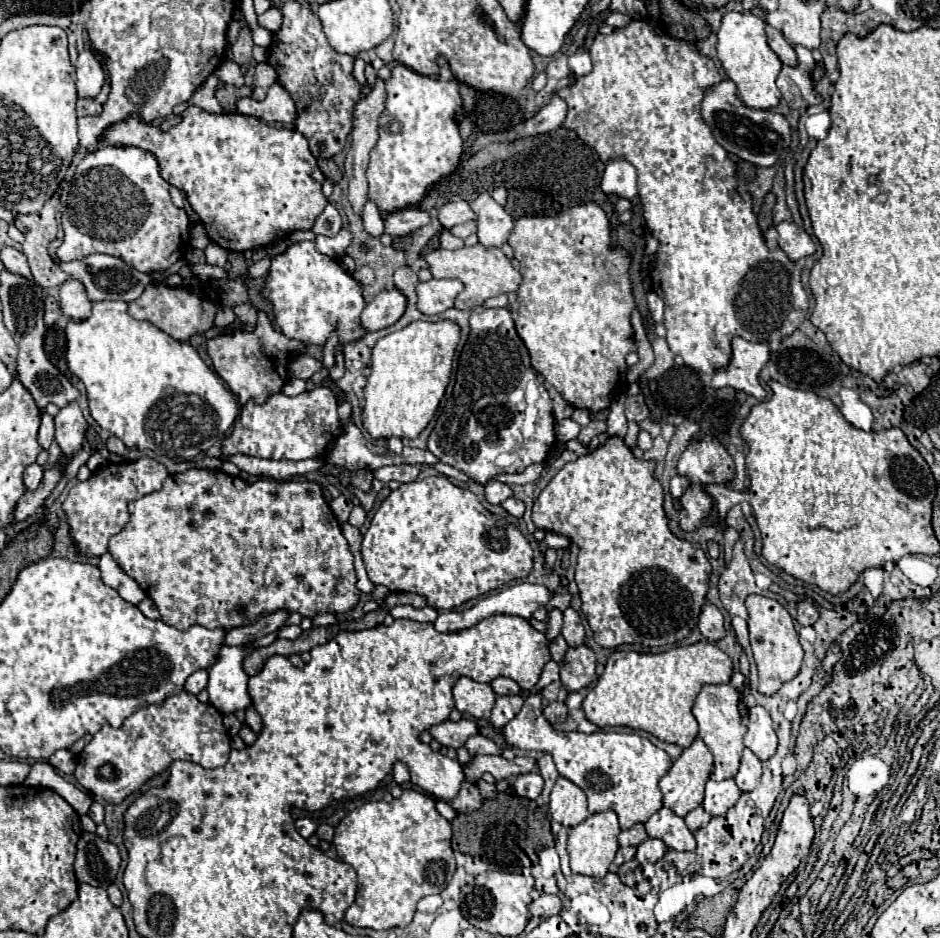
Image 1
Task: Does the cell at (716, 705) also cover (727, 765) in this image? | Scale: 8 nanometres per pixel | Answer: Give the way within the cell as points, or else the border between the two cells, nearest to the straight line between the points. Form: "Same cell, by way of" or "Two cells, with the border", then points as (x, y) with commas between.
Same cell, by way of (718, 714)

